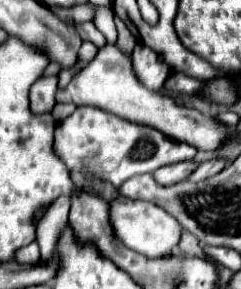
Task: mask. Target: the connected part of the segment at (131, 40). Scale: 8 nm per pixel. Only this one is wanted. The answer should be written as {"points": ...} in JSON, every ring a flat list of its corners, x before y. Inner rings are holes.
{"points":[[116,20,116,26,118,26,118,40,116,40,116,46,118,46,122,52,130,54,132,48,136,46,136,38,128,32,128,28,124,26,122,20]]}

